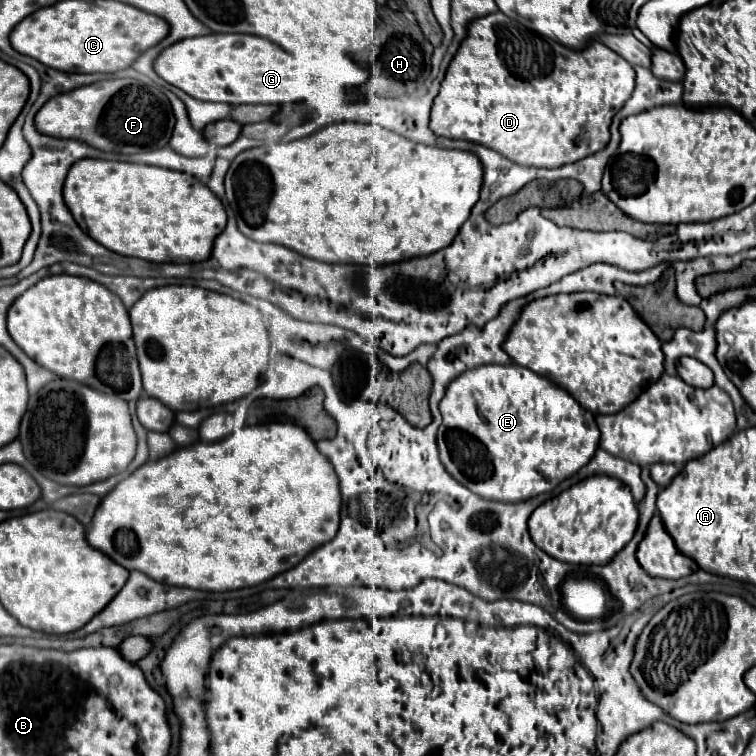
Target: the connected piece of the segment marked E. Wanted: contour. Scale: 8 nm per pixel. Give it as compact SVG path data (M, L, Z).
M481 365L453 379L439 403L443 423L437 431L439 459L463 487L483 499L525 501L551 491L559 481L579 471L597 451L595 415L585 411L565 389L519 365Z

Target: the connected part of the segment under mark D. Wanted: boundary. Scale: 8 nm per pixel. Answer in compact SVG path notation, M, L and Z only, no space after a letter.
M497 11L469 25L467 39L463 39L453 57L441 91L433 101L429 125L435 135L485 145L517 165L553 169L607 147L611 119L631 97L633 87L633 67L609 51L609 47L603 47L603 43L591 41L585 49L571 49L527 31L521 23L509 21L507 15Z

